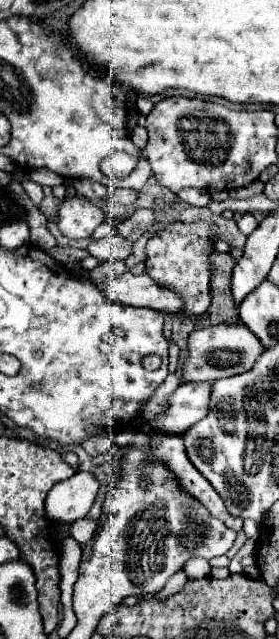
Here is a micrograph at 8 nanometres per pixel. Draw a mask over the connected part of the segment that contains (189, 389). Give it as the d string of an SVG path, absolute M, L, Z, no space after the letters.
M181 383L179 389L169 397L167 413L161 419L151 421L151 425L155 429L153 439L163 433L183 433L191 425L199 423L209 413L209 399L211 399L211 383Z

